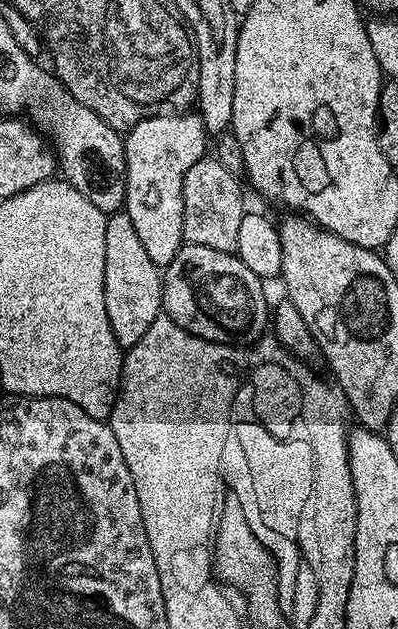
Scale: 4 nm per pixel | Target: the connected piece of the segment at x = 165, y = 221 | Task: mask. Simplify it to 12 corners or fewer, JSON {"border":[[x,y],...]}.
{"border":[[200,114],[129,128],[125,205],[159,268],[185,243],[183,181]]}

